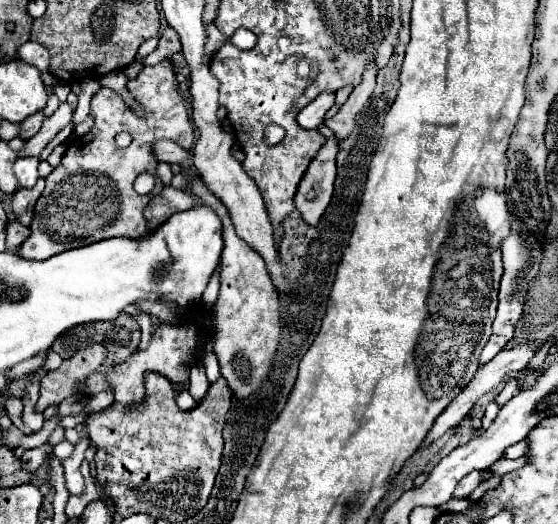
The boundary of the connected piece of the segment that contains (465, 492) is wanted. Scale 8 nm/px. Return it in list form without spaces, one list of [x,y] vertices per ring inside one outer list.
[[[480,471],[468,473],[464,479],[460,479],[460,483],[458,483],[456,491],[454,491],[454,497],[456,497],[456,499],[466,499],[466,497],[480,485],[480,481],[482,481]]]

